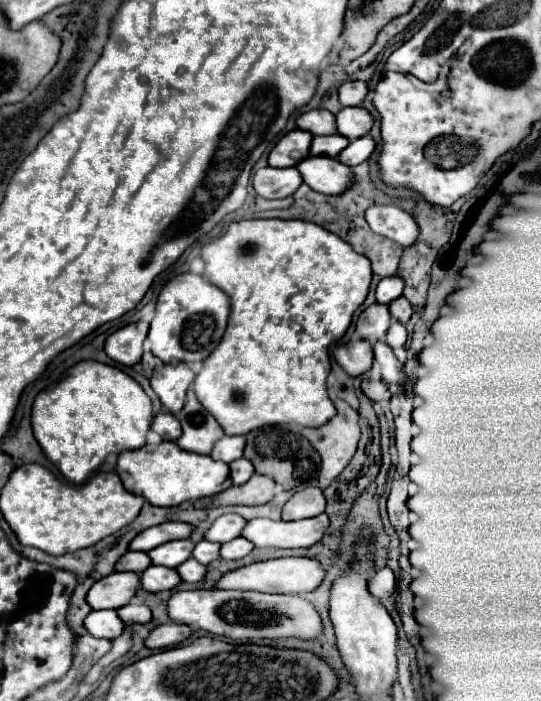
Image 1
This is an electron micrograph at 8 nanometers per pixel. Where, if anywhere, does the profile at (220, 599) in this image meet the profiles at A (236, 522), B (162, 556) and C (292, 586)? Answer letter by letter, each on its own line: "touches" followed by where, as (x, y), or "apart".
A: apart
B: apart
C: touches (257, 591)

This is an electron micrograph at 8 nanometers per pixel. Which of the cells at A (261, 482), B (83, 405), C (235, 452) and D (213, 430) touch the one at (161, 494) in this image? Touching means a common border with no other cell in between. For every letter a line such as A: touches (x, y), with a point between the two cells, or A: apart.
A: touches (212, 495)
B: touches (132, 449)
C: touches (218, 459)
D: touches (191, 451)

